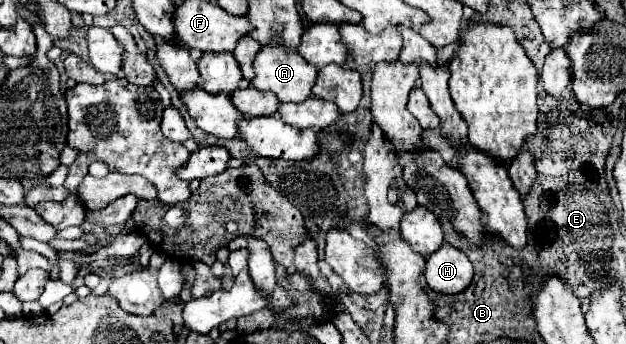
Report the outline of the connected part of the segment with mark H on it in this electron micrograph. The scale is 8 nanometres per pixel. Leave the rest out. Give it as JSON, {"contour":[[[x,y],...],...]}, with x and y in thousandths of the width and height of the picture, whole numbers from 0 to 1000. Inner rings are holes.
{"contour":[[[716,706],[681,747],[677,805],[684,834],[696,852],[728,858],[735,846],[744,846],[754,799],[754,765],[748,759],[748,747]]]}

